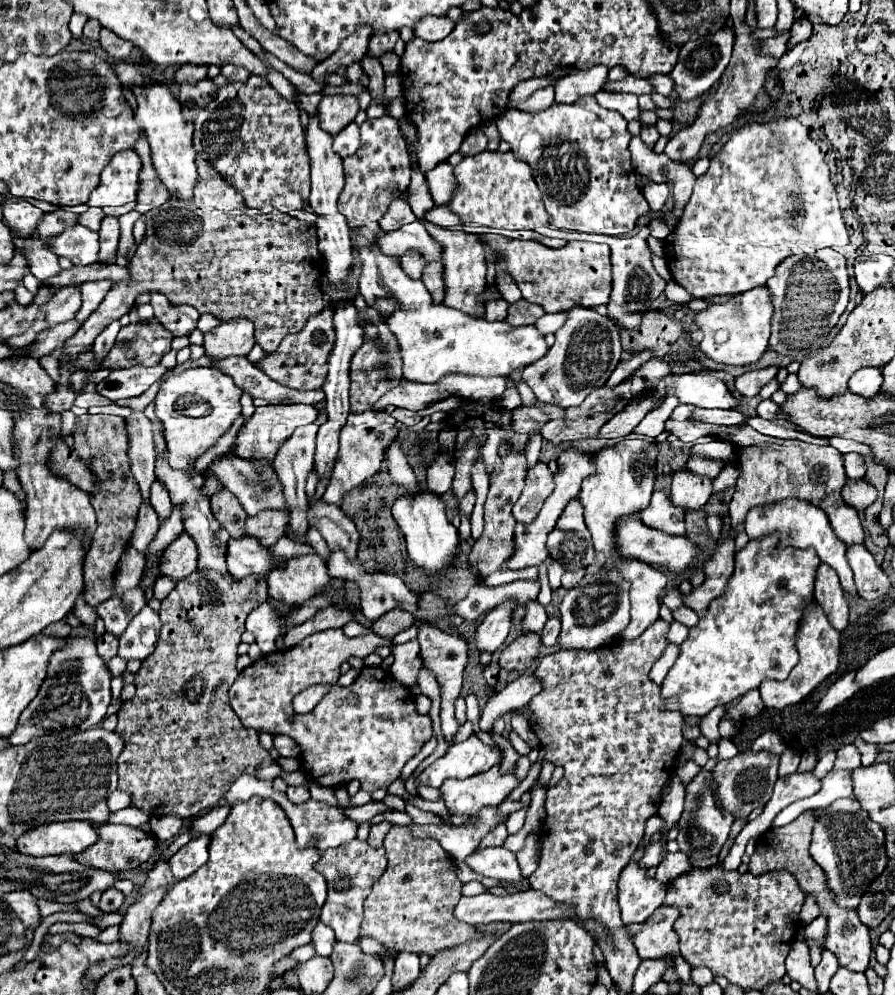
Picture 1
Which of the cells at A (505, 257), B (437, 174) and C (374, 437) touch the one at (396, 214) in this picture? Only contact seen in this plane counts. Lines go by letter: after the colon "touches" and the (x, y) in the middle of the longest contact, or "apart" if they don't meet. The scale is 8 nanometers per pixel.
A: apart
B: apart
C: apart

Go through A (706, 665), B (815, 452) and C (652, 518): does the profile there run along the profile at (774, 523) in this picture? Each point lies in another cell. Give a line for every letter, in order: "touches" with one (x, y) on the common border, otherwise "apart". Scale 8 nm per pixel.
A: touches (788, 545)
B: touches (805, 501)
C: apart

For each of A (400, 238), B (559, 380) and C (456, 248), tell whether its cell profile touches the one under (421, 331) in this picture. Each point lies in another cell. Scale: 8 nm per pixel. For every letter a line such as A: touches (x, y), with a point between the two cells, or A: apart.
A: touches (382, 250)
B: touches (537, 360)
C: touches (461, 311)

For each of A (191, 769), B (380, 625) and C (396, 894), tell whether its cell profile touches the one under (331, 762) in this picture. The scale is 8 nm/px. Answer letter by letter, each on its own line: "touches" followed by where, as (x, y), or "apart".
A: touches (234, 711)
B: touches (380, 636)
C: apart

